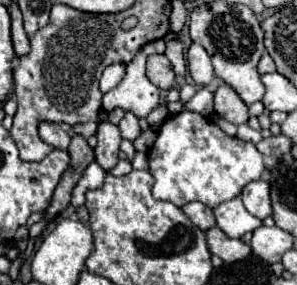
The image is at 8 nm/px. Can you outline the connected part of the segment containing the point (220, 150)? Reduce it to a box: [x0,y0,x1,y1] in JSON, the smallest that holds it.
[147,111,265,207]

